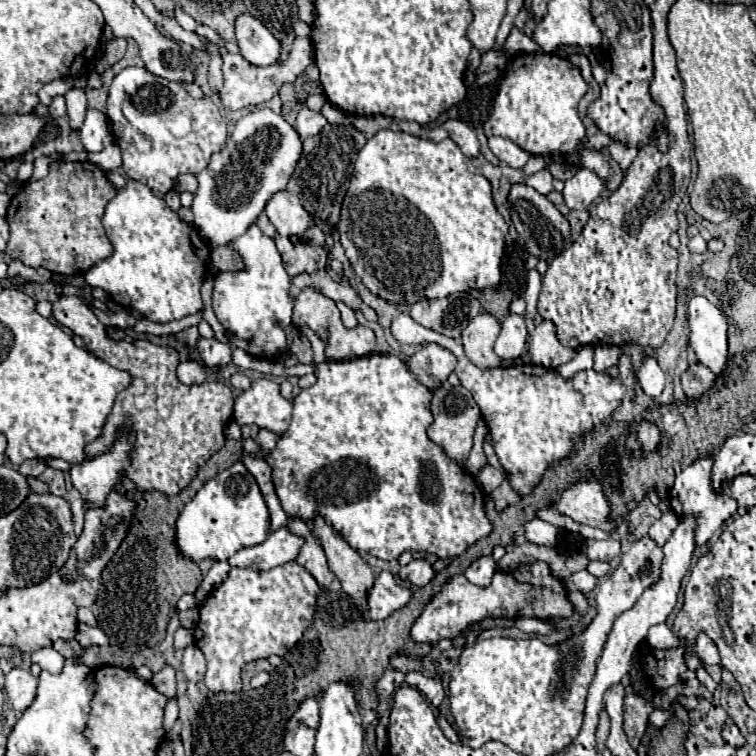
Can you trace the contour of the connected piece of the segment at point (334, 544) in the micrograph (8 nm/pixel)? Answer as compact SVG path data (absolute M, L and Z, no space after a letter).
M316 516L312 526L326 552L330 570L342 584L342 590L352 596L358 606L362 606L366 602L366 590L374 582L372 568L322 516Z

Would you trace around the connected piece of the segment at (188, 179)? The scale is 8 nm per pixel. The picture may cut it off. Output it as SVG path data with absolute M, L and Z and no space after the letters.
M184 174L182 178L178 178L176 190L178 190L178 192L190 192L190 194L196 194L196 190L198 190L198 180L196 180L196 176Z

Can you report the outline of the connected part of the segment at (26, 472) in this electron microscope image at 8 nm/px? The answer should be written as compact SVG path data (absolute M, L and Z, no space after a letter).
M26 460L16 470L22 476L40 476L44 472L44 468L46 468L46 462L42 462L42 460Z

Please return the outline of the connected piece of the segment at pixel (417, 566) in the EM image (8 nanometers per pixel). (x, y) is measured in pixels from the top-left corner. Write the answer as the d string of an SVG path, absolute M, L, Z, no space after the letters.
M412 560L408 566L402 566L400 568L400 574L398 574L402 580L408 580L408 582L412 582L416 588L422 588L422 586L426 586L430 580L432 580L432 576L434 576L434 570L432 570L432 566L428 564L428 562L424 562L424 560Z

